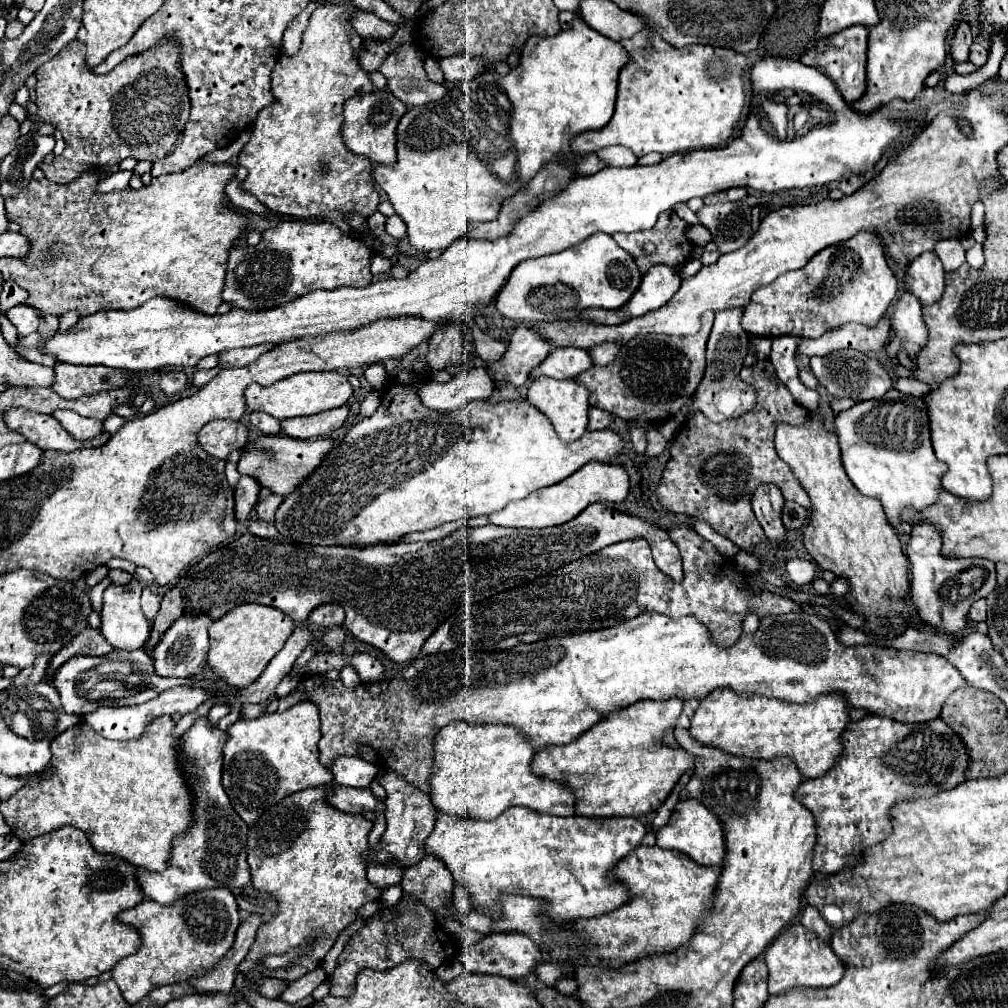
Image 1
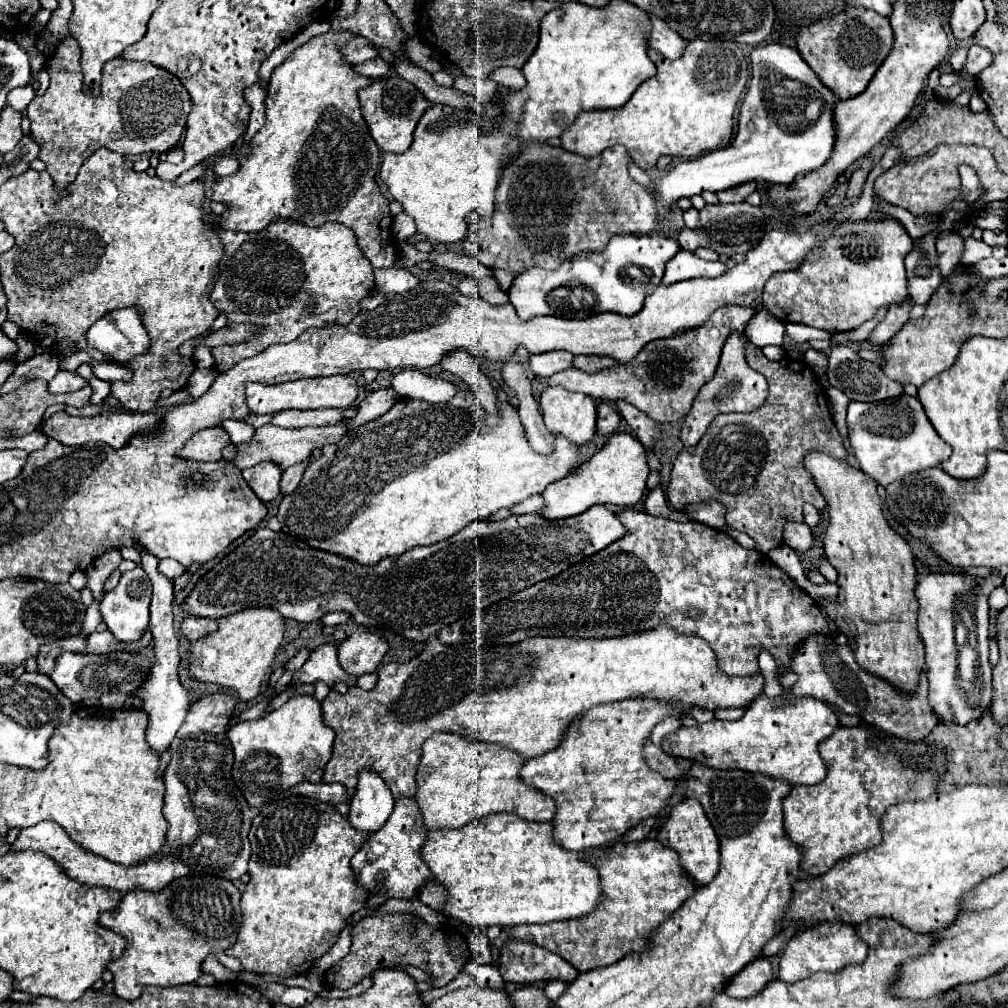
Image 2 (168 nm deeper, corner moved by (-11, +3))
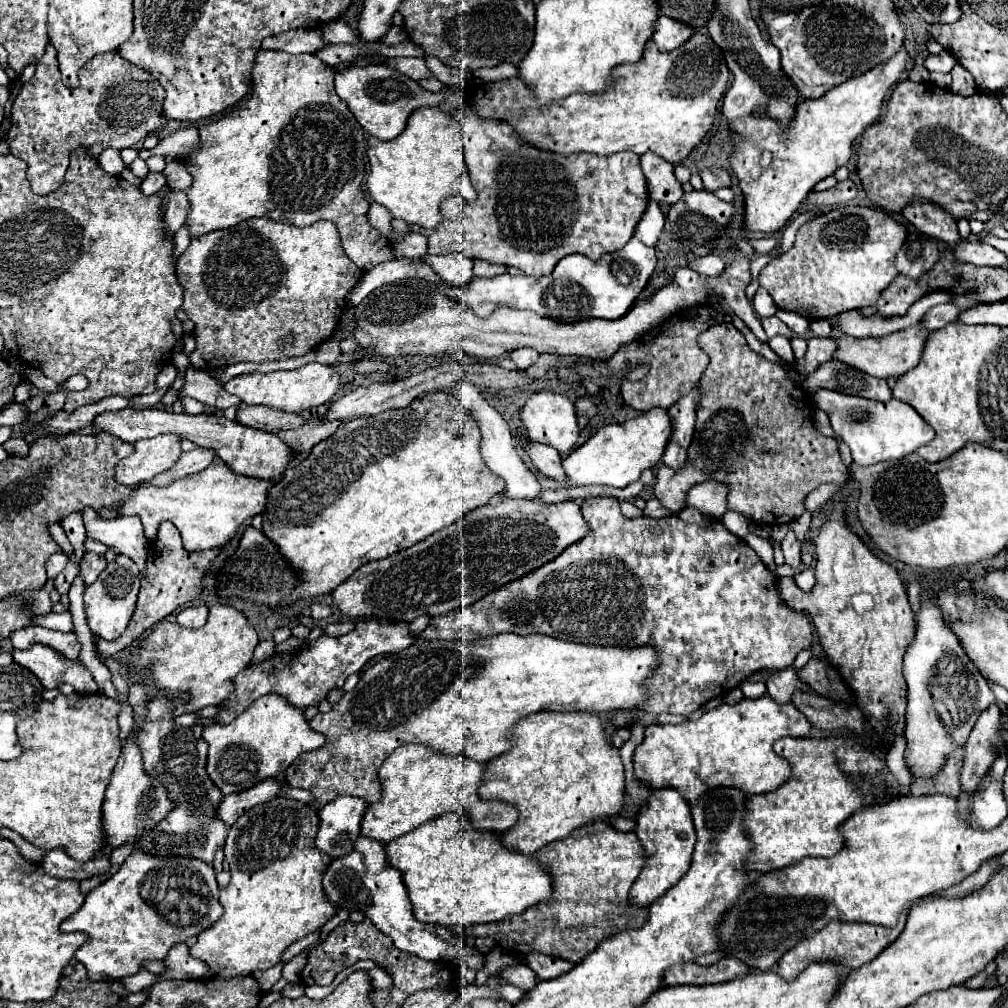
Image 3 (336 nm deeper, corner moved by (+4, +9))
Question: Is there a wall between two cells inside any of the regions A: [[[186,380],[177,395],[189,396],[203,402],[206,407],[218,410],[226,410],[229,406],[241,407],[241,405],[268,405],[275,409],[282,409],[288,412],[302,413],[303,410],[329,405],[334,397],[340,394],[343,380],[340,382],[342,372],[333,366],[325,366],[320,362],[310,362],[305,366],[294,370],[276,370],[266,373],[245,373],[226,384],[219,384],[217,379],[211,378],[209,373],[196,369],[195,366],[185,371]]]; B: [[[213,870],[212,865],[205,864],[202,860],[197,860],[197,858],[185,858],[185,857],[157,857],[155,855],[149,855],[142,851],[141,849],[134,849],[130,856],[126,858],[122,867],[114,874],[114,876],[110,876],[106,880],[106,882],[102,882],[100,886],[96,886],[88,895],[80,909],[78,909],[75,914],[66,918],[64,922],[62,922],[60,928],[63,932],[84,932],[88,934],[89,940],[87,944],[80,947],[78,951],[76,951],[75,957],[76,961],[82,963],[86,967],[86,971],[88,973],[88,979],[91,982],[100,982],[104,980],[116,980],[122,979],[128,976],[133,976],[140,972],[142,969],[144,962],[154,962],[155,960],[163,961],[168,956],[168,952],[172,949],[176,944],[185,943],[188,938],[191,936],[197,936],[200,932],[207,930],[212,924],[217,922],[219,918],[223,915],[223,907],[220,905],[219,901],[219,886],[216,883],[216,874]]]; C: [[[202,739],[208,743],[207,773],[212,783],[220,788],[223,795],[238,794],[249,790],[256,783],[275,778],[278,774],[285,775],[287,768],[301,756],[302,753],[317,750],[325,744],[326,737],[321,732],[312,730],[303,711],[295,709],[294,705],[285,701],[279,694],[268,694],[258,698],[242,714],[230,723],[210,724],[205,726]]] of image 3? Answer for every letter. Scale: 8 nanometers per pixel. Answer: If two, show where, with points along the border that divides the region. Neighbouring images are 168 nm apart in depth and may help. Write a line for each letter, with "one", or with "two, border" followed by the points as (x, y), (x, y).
A: two, border (223, 384), (223, 387), (234, 394), (241, 404)
B: one
C: one

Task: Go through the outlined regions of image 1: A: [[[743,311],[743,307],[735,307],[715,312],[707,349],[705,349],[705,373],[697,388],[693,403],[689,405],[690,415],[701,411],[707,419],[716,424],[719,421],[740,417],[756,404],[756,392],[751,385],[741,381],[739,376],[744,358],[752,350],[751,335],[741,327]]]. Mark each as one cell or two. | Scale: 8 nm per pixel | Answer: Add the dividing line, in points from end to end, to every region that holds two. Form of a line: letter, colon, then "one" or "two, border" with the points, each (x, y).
A: one

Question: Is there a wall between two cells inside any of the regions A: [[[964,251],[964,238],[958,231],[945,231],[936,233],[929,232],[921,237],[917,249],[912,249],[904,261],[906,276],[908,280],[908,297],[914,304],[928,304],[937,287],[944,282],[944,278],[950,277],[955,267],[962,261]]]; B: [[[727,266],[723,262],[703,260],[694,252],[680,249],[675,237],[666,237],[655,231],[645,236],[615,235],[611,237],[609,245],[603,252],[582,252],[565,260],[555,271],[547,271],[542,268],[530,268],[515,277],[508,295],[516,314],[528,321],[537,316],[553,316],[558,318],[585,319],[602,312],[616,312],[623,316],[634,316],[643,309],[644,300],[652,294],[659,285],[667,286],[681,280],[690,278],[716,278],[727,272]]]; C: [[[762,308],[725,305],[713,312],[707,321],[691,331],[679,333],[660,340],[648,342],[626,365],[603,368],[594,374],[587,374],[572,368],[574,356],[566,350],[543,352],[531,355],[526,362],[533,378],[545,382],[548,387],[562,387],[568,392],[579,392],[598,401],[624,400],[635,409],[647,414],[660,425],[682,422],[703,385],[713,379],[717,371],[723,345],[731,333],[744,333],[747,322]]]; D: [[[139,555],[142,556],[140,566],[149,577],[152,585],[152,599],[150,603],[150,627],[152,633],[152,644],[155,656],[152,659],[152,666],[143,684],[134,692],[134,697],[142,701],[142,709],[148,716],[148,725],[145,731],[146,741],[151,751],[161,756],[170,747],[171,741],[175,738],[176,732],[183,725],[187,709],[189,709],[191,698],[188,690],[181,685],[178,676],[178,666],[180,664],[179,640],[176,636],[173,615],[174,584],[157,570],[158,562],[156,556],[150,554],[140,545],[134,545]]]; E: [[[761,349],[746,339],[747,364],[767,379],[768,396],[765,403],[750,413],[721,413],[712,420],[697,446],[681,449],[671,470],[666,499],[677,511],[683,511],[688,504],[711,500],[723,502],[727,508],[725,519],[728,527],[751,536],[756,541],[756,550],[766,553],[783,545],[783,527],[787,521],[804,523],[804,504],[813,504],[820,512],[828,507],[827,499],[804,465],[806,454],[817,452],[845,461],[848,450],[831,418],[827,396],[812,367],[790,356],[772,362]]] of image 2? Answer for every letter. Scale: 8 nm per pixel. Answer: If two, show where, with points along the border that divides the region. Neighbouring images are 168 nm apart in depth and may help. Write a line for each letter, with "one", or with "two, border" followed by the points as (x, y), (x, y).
A: two, border (937, 234), (935, 239), (937, 262), (939, 271), (944, 277)
B: two, border (679, 248), (664, 265), (661, 284)
C: two, border (571, 368), (562, 369), (546, 378), (536, 374), (533, 376)
D: one
E: one

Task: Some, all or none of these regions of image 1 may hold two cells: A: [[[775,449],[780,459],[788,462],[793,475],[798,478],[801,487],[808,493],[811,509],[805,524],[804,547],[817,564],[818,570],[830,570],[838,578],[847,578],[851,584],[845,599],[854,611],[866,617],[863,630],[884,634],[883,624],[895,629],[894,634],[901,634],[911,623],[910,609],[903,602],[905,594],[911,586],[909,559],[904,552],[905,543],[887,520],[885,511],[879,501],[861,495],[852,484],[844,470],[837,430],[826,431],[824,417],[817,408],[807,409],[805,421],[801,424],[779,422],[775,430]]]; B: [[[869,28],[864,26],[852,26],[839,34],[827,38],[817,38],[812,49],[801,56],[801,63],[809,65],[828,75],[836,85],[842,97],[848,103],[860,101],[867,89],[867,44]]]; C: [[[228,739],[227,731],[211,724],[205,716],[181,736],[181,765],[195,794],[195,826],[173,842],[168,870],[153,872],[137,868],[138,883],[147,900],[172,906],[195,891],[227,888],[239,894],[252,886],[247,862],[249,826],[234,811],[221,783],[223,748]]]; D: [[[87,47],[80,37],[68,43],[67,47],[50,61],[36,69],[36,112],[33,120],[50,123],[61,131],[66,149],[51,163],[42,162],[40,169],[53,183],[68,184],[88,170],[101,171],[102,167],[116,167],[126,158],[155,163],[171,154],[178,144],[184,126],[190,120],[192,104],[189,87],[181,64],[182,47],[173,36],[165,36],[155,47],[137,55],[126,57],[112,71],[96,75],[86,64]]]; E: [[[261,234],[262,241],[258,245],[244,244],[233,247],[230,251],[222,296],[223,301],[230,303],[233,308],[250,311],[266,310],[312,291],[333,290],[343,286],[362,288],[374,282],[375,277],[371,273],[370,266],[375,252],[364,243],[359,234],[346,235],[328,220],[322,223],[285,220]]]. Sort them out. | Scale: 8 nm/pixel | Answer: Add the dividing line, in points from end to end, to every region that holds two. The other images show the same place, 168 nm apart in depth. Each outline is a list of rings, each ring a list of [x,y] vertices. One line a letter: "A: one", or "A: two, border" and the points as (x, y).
A: one
B: one
C: one
D: one
E: one

